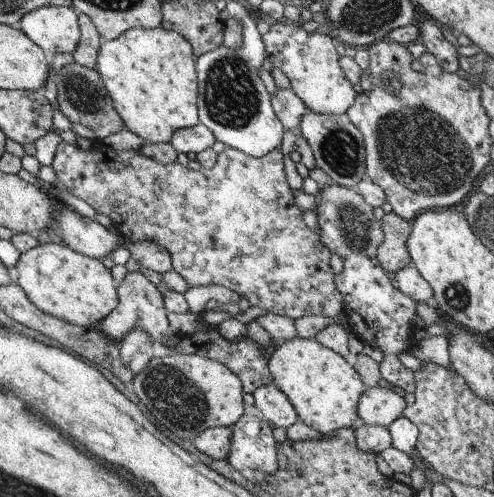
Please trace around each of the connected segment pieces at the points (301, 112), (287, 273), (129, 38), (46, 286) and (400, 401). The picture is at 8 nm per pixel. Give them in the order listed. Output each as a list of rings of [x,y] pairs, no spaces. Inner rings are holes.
[[[279,89],[272,95],[272,104],[283,128],[298,131],[303,116],[308,112],[304,101],[292,89]]]
[[[66,141],[59,142],[57,150],[51,164],[56,174],[56,180],[52,184],[54,188],[65,190],[84,200],[100,214],[106,214],[113,220],[114,226],[117,228],[122,239],[130,242],[154,241],[163,246],[171,253],[173,268],[180,276],[183,276],[190,287],[207,287],[210,284],[220,284],[234,292],[238,292],[241,298],[250,301],[251,306],[258,306],[262,310],[268,310],[275,315],[289,316],[297,319],[304,315],[322,315],[336,318],[340,314],[344,314],[346,306],[343,303],[343,294],[338,289],[338,284],[334,284],[334,272],[330,268],[330,249],[324,246],[324,243],[312,232],[308,230],[308,226],[304,224],[302,218],[302,210],[294,204],[294,196],[290,192],[288,180],[286,180],[286,172],[284,172],[284,154],[280,152],[280,147],[275,148],[272,152],[265,154],[263,157],[256,158],[247,155],[244,151],[232,147],[225,149],[217,155],[216,164],[211,169],[200,169],[195,171],[183,166],[180,162],[160,163],[156,159],[148,158],[137,150],[130,149],[126,151],[112,150],[110,144],[106,148],[82,149],[79,145],[69,144]]]
[[[163,25],[153,29],[133,28],[114,40],[103,40],[97,54],[95,69],[98,71],[107,94],[111,96],[115,109],[125,122],[127,130],[134,132],[149,143],[168,143],[176,130],[198,123],[196,108],[196,71],[192,42],[178,31],[166,30]]]
[[[63,242],[44,243],[21,253],[17,262],[18,285],[42,312],[73,325],[89,327],[104,322],[119,306],[116,284],[102,261],[82,256]]]
[[[386,386],[368,387],[359,402],[362,423],[389,427],[406,408],[404,397]]]

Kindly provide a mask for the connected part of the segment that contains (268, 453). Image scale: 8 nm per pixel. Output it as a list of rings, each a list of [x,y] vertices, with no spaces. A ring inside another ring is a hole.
[[[252,414],[244,415],[236,425],[232,425],[233,437],[231,440],[231,451],[226,459],[236,470],[262,470],[275,475],[279,472],[279,452],[276,452],[276,442],[272,436],[272,428],[268,421],[260,416]]]

